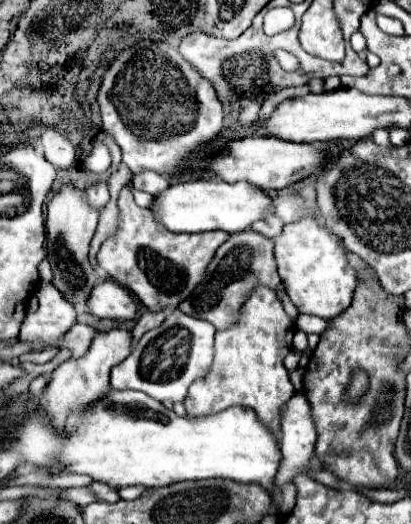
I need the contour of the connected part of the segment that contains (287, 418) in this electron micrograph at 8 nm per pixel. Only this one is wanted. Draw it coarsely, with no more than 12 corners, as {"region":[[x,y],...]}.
{"region":[[302,391],[282,409],[282,467],[274,487],[306,469],[316,427]]}

